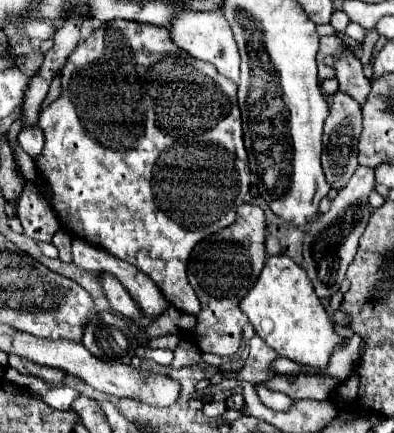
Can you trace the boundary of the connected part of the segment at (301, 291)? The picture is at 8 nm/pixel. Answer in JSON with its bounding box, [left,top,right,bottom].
[241,256,343,368]

